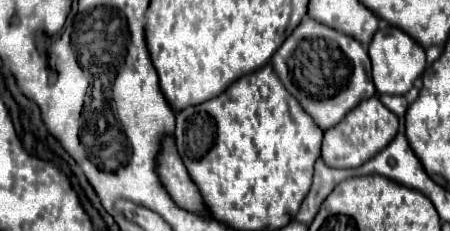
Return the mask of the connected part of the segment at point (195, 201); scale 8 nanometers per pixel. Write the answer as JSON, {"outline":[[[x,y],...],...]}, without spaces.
{"outline":[[[168,137],[164,141],[164,151],[158,155],[158,175],[166,187],[168,193],[172,193],[172,199],[176,201],[178,207],[206,215],[206,207],[202,205],[200,193],[196,185],[192,183],[190,175],[184,169],[184,163],[176,151],[174,139]]]}

